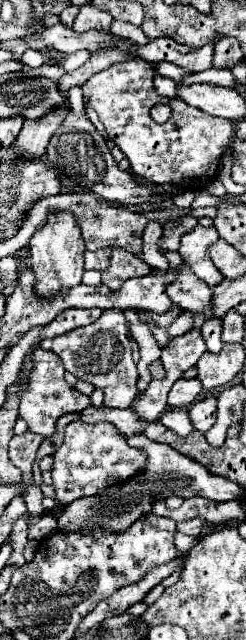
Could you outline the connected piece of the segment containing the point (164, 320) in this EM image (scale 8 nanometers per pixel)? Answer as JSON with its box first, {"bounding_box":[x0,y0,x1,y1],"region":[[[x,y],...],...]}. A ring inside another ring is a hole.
{"bounding_box":[149,307,181,327],"region":[[[173,307],[169,313],[163,313],[163,315],[157,315],[157,313],[149,313],[153,317],[153,321],[159,325],[159,327],[167,327],[171,325],[171,321],[175,321],[175,317],[179,317],[181,309],[179,307]]]}

